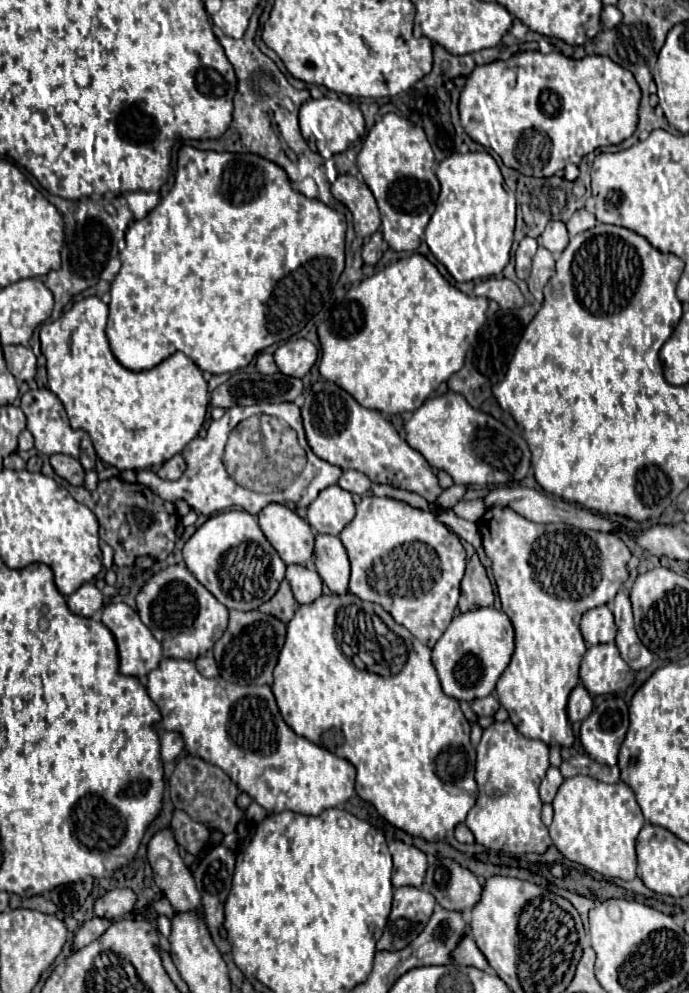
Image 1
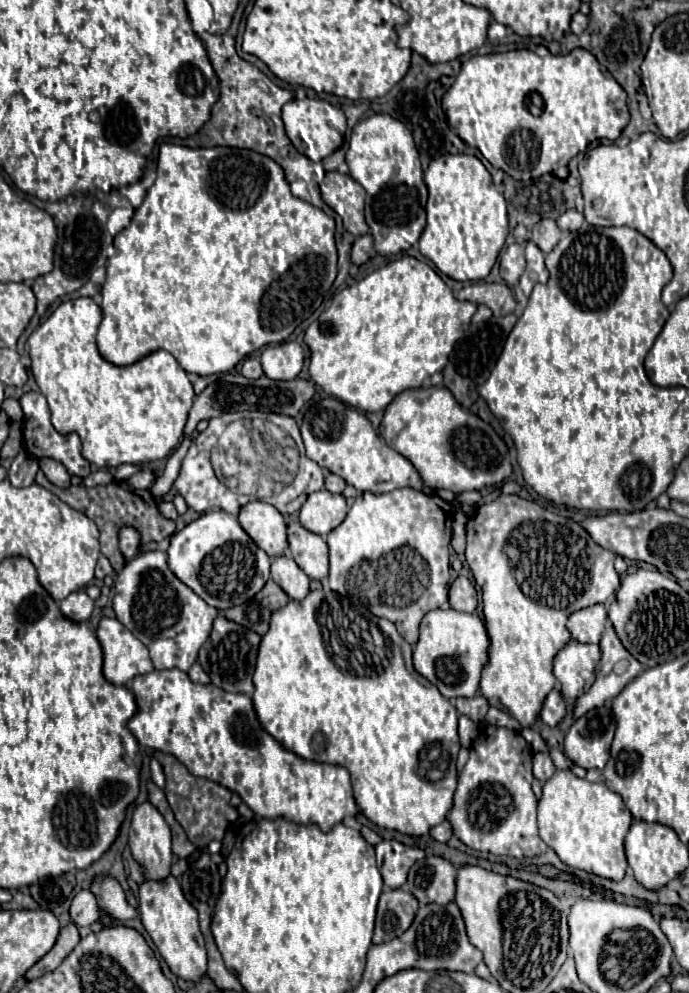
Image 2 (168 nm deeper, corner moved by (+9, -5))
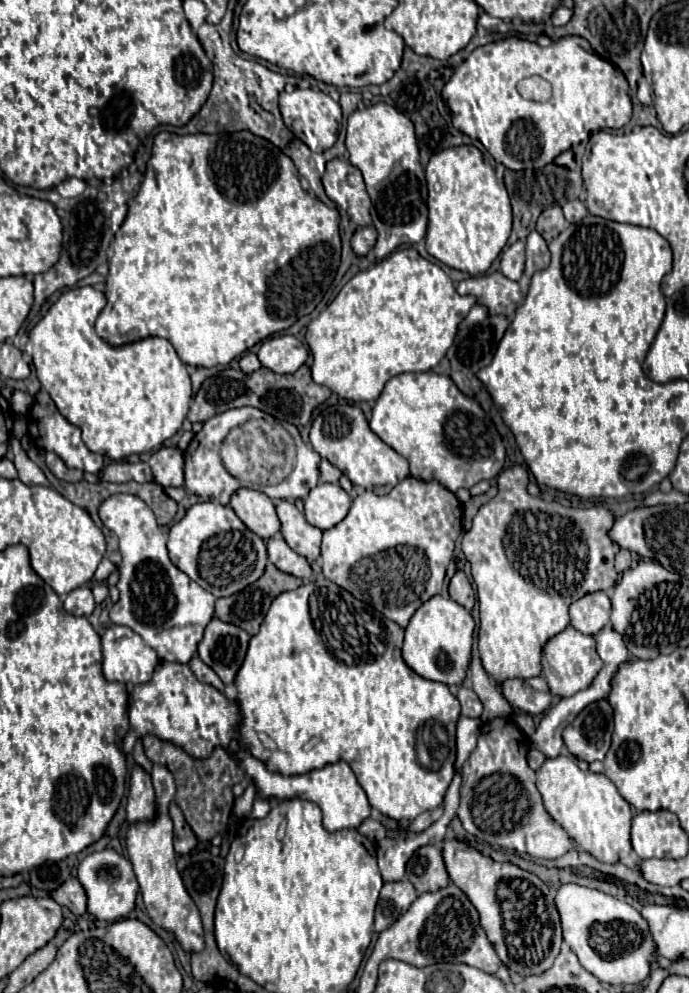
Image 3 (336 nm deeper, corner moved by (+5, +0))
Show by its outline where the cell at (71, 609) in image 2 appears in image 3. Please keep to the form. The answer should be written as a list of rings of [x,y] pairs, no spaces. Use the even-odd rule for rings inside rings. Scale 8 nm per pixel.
[[[84,585],[84,587],[78,587],[78,589],[70,591],[64,597],[64,609],[68,613],[72,613],[72,615],[84,615],[84,617],[88,617],[94,611],[94,597],[92,597],[90,587]]]

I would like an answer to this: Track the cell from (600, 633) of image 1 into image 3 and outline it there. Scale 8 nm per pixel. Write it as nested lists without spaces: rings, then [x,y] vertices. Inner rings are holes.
[[[604,591],[588,593],[570,605],[570,623],[586,635],[596,635],[610,621],[610,599]]]

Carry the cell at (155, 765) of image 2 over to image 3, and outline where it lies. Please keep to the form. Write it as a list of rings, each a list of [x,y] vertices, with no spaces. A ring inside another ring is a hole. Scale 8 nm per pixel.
[[[154,765],[152,783],[156,789],[158,815],[154,821],[130,825],[128,837],[126,837],[128,855],[134,865],[134,873],[140,883],[140,893],[142,893],[142,899],[144,899],[144,905],[146,905],[150,919],[158,927],[172,933],[184,951],[200,953],[200,951],[204,951],[204,929],[202,929],[200,913],[198,913],[196,903],[188,895],[188,891],[182,883],[182,877],[176,869],[176,853],[172,847],[172,821],[168,817],[168,805],[174,799],[176,783],[174,783],[172,773],[164,765]]]

